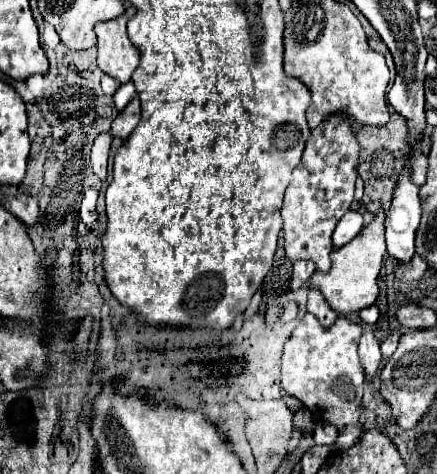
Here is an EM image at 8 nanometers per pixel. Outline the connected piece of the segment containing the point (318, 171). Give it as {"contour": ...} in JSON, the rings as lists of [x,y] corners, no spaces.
{"contour":[[[329,116],[323,124],[311,130],[303,150],[303,158],[299,166],[293,168],[293,178],[285,190],[281,208],[283,240],[289,260],[311,260],[321,272],[327,272],[331,268],[331,236],[339,218],[349,210],[353,202],[357,164],[359,142],[347,116]]]}

